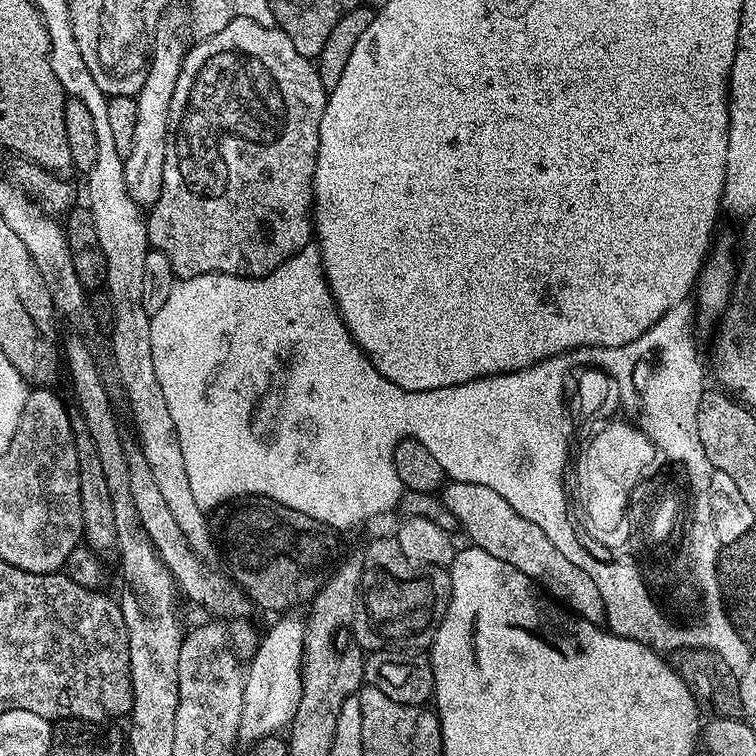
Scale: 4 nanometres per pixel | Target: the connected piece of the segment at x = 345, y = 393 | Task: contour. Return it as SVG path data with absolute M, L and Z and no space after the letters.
M309 242L305 248L298 250L298 254L282 262L282 266L278 266L269 276L249 278L207 272L177 279L166 302L162 302L162 306L151 313L150 345L153 350L154 372L158 376L162 393L166 396L166 404L174 420L174 430L181 444L182 456L185 458L190 487L200 508L211 510L219 504L227 505L237 498L268 496L274 502L290 506L290 510L298 510L333 530L352 528L363 520L372 520L375 516L380 516L399 505L400 497L404 495L406 489L398 478L398 470L394 470L394 450L400 440L411 438L422 442L422 446L426 446L426 450L430 450L430 454L434 454L434 458L440 460L445 477L449 481L461 480L474 482L478 486L490 486L490 490L502 494L502 498L506 498L506 502L510 502L510 506L522 518L536 523L546 537L554 542L554 546L563 557L574 562L576 566L588 564L590 557L581 550L580 544L576 544L572 528L568 528L568 520L564 515L564 495L560 493L560 467L564 465L564 436L568 436L568 420L564 420L564 380L568 372L572 372L572 367L586 361L588 352L585 348L575 348L572 352L551 356L517 372L483 376L477 380L462 382L458 386L446 386L438 390L407 392L394 386L394 382L382 378L382 374L376 372L376 367L372 365L370 358L357 346L355 338L348 333L340 311L336 309L332 291L328 288L328 280L324 277L320 245L315 242Z

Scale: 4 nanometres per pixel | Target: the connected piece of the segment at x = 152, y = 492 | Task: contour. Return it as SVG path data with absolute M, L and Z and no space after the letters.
M139 450L129 451L128 470L130 472L130 494L134 498L134 506L138 510L138 518L141 525L149 535L150 542L156 548L162 563L169 568L173 576L177 589L184 592L200 608L205 608L208 612L214 612L215 617L220 615L228 616L231 612L240 612L246 605L246 597L239 587L227 575L219 577L209 568L200 555L188 544L186 534L182 534L182 526L174 522L174 514L170 514L169 507L162 498L161 491L158 490L157 483L154 482L153 472L149 469L149 463Z

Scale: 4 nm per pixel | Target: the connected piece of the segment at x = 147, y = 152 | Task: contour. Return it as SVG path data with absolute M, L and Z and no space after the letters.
M172 14L160 18L156 28L156 39L152 46L152 58L148 62L146 82L134 98L138 106L138 122L134 126L134 146L128 156L123 157L125 166L126 190L130 198L139 206L151 206L160 197L162 190L162 170L166 162L170 143L170 117L172 115L172 95L174 86L178 86L178 74L184 64L186 43L176 29L176 20Z

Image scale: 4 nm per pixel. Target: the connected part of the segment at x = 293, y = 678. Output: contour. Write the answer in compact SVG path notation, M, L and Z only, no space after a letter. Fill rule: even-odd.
M288 614L277 620L280 621L265 634L264 641L255 645L250 656L252 662L246 666L240 740L248 743L248 746L279 733L279 728L287 729L291 725L298 698L302 694L305 621L301 617L299 620L296 614Z

